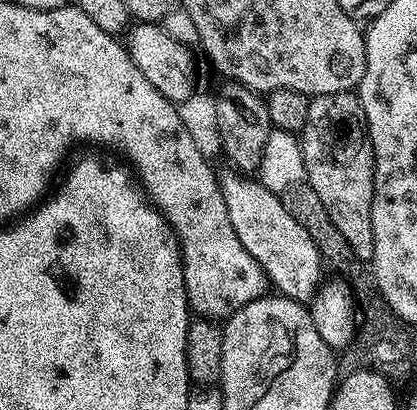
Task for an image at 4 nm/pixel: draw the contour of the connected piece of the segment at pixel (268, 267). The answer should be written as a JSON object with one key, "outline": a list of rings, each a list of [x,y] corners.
{"outline":[[[234,169],[226,170],[220,170],[217,178],[229,209],[233,233],[237,233],[241,245],[245,245],[247,252],[259,262],[268,282],[280,294],[302,303],[310,300],[320,286],[319,275],[323,270],[313,237],[309,237],[309,233],[305,233],[305,229],[301,229],[301,225],[289,217],[282,198],[264,187],[258,178],[248,177]]]}

